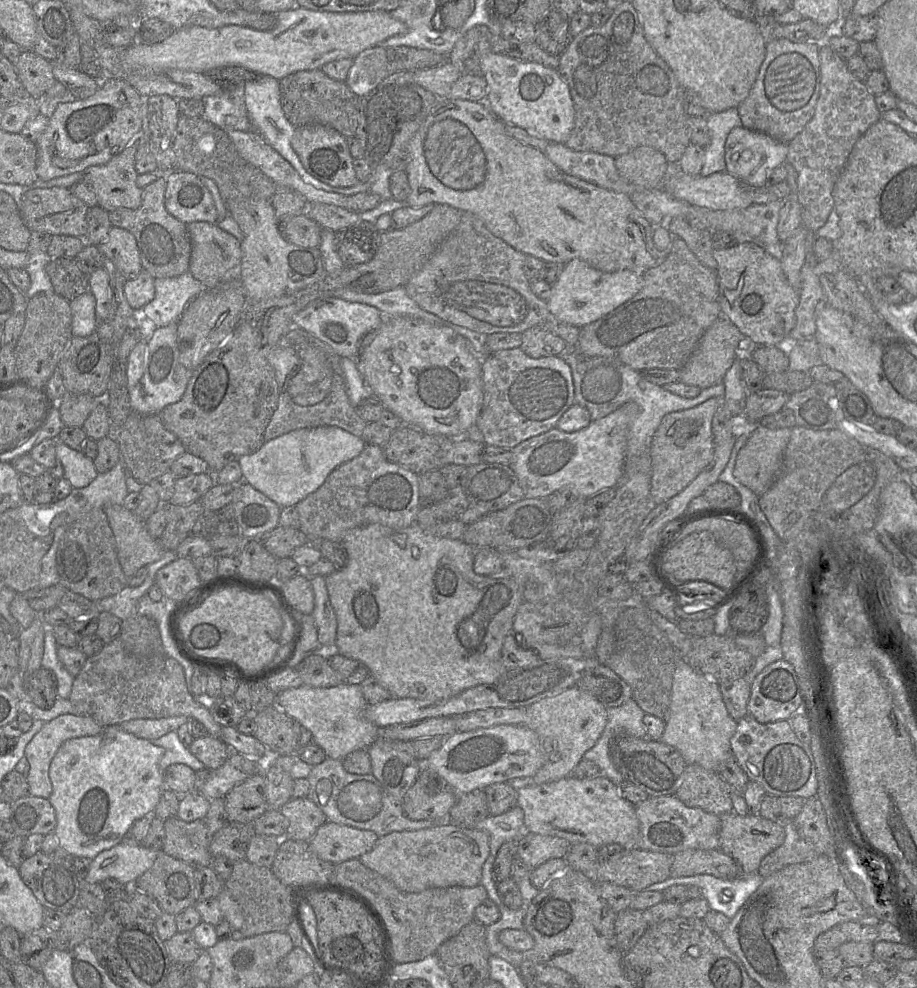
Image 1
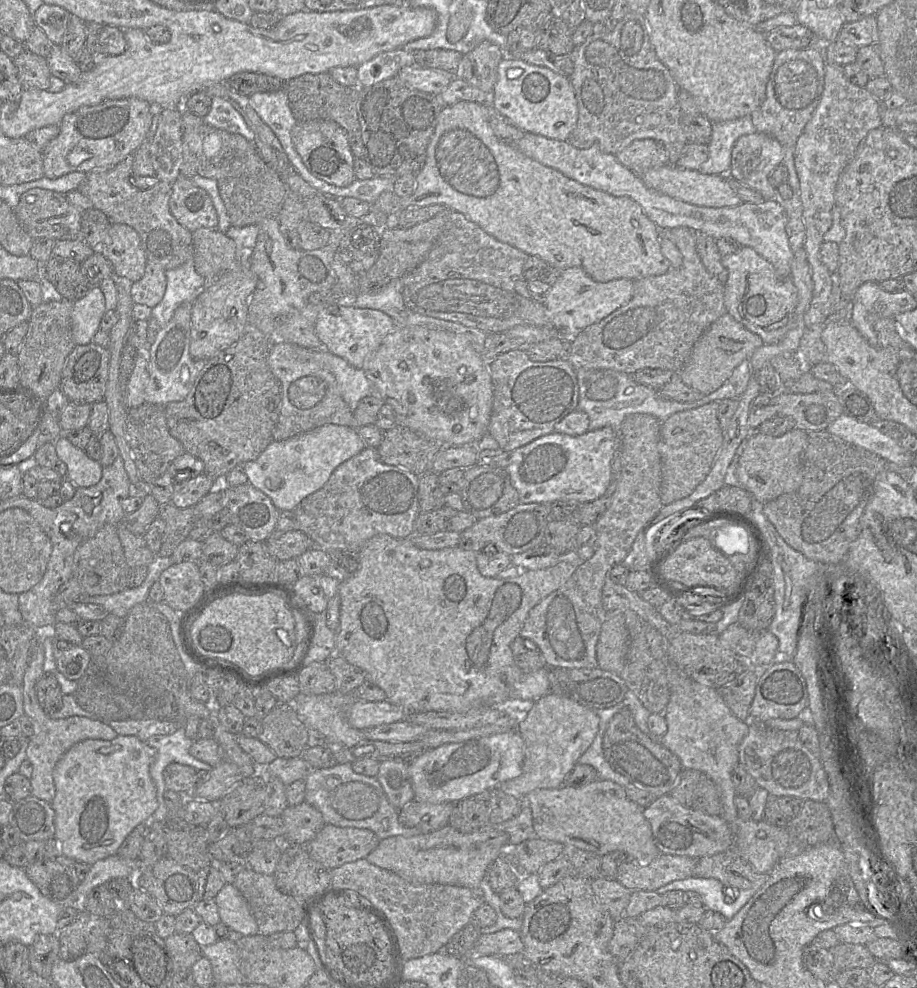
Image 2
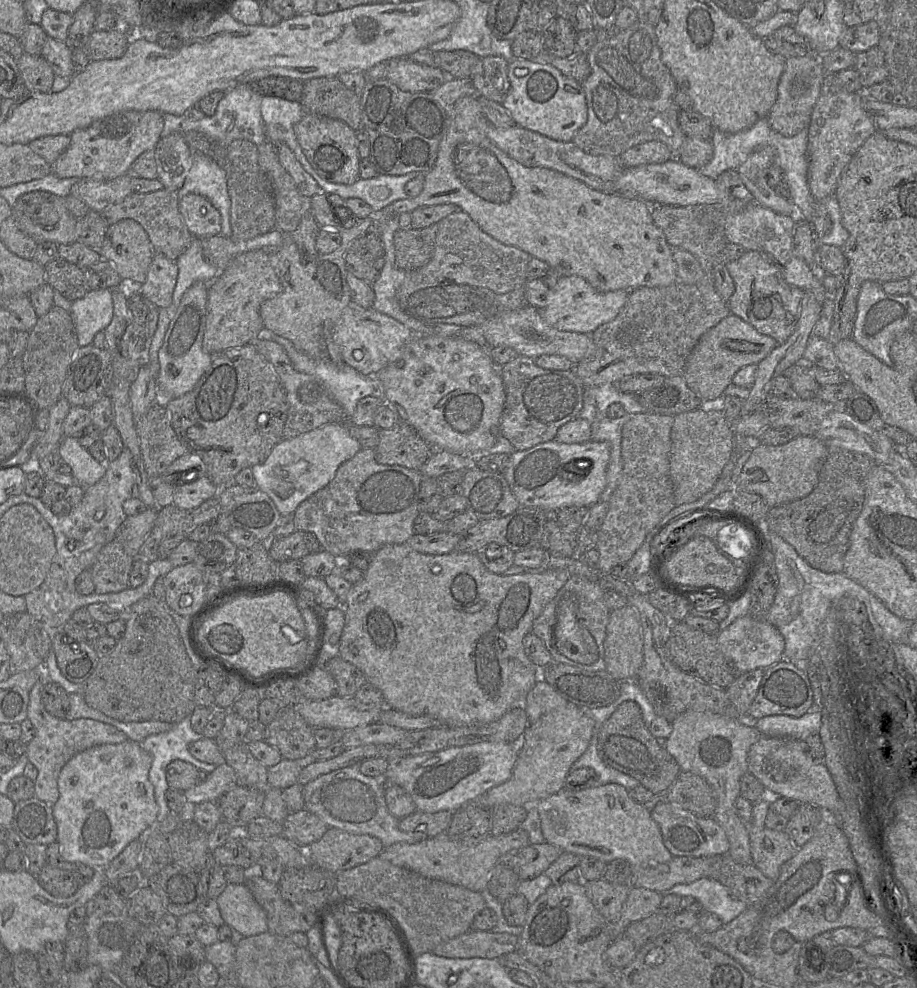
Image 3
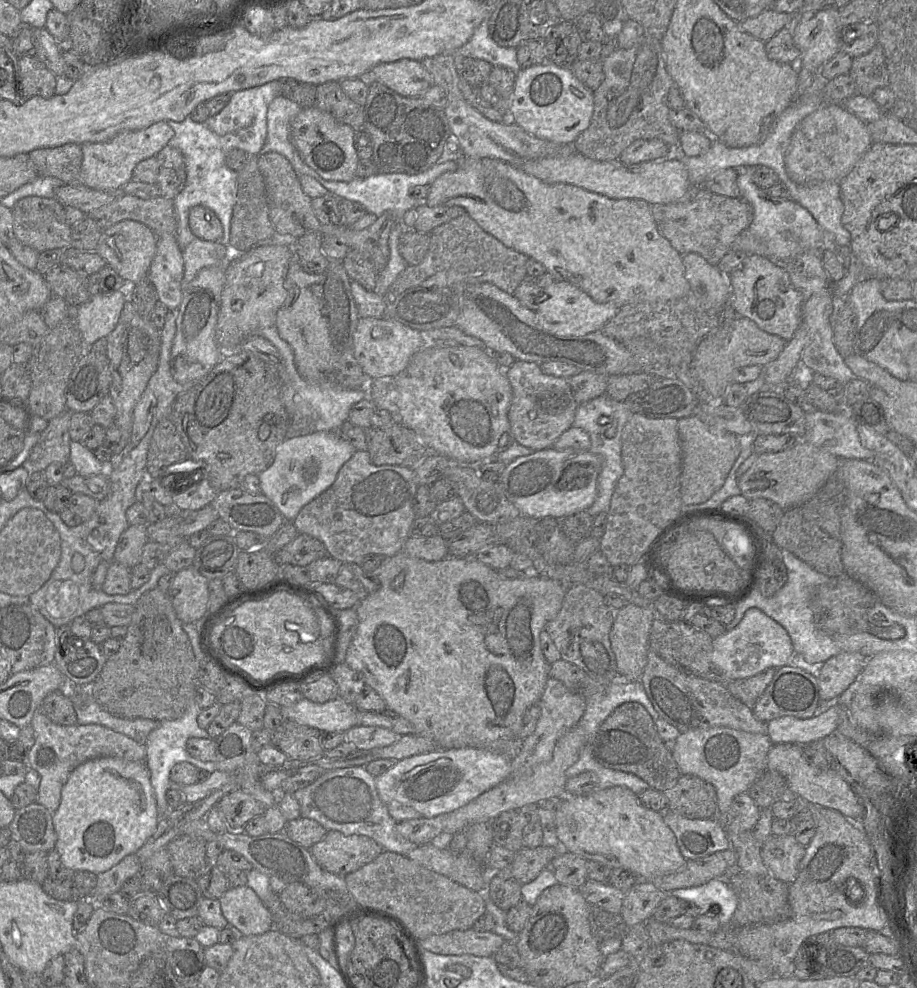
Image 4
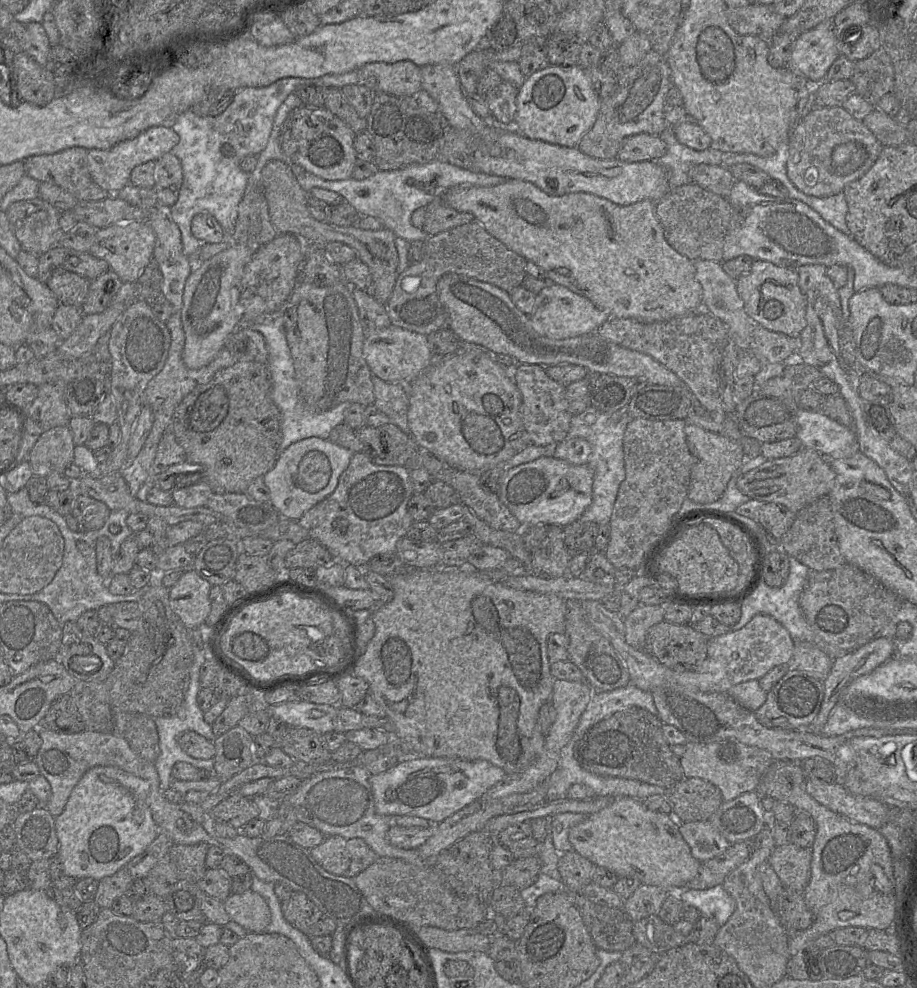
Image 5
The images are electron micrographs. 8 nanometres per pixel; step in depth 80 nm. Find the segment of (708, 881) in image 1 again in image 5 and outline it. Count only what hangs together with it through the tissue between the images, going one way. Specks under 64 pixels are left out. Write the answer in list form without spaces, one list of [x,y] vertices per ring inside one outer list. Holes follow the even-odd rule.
[[[722,884],[704,890],[684,888],[677,894],[684,905],[694,906],[701,915],[713,918],[720,927],[728,921],[736,908],[735,900]]]

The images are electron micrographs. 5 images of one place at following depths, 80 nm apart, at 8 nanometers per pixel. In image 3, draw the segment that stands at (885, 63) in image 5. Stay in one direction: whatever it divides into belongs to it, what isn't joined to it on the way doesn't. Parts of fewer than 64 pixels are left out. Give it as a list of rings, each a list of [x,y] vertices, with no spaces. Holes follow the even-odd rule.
[[[879,45],[867,51],[856,53],[853,68],[859,73],[863,90],[888,80],[889,73],[885,65],[884,53]]]

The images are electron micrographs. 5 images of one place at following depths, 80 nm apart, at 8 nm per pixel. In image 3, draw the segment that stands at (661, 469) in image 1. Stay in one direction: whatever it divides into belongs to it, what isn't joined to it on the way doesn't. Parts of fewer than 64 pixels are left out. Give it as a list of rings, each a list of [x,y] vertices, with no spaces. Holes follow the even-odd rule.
[[[713,405],[674,416],[671,429],[670,474],[674,483],[675,505],[698,500],[710,491],[729,461],[735,446],[731,422]]]

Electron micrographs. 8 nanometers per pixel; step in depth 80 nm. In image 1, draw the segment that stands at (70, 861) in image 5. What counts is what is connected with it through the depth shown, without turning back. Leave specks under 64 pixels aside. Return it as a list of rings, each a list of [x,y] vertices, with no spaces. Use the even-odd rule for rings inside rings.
[[[110,725],[102,728],[102,731],[97,735],[71,738],[63,742],[58,748],[49,766],[49,778],[52,784],[52,793],[48,800],[55,810],[56,827],[53,832],[58,838],[59,848],[74,857],[85,857],[90,860],[96,857],[101,851],[110,849],[120,843],[134,821],[148,813],[154,813],[153,811],[165,788],[164,772],[160,771],[159,768],[159,762],[164,755],[163,747],[154,745],[150,740],[138,738],[133,734],[124,731],[119,725]]]

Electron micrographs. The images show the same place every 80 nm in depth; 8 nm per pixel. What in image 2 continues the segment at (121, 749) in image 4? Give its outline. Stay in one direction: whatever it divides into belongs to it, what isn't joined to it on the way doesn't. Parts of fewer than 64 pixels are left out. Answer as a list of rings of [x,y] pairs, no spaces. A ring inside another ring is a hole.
[[[38,633],[38,639],[31,647],[31,656],[24,672],[22,681],[23,710],[33,726],[33,734],[30,737],[26,750],[26,757],[30,761],[33,771],[29,778],[31,795],[51,803],[55,797],[55,785],[53,769],[62,755],[76,743],[86,739],[112,740],[118,734],[107,724],[100,720],[93,720],[83,716],[70,716],[62,719],[52,719],[39,704],[35,692],[37,680],[44,674],[44,649],[42,646],[42,633]]]

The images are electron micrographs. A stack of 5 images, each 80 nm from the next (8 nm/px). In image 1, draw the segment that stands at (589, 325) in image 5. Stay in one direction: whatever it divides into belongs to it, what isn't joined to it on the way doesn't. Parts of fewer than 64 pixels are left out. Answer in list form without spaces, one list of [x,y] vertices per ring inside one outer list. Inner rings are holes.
[[[573,259],[565,265],[560,277],[552,285],[551,295],[546,302],[557,319],[582,328],[630,300],[643,285],[643,274],[631,270],[602,272],[581,259]]]

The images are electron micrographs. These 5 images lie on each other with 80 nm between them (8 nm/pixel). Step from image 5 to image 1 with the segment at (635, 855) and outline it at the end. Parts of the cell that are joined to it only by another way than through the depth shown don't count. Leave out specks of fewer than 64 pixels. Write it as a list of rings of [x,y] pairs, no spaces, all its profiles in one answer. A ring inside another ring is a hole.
[[[570,775],[555,782],[522,787],[517,789],[517,806],[523,810],[524,823],[532,833],[560,837],[570,844],[588,843],[596,848],[613,843],[624,849],[638,847],[640,823],[635,805],[622,797],[619,786],[606,777],[577,779]]]

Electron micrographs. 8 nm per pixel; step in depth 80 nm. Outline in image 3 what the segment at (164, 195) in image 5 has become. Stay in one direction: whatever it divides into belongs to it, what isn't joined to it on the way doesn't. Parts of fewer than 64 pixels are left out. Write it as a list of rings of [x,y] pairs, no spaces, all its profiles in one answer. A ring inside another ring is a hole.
[[[182,133],[161,137],[154,151],[158,179],[164,188],[178,191],[192,166],[192,154]]]

